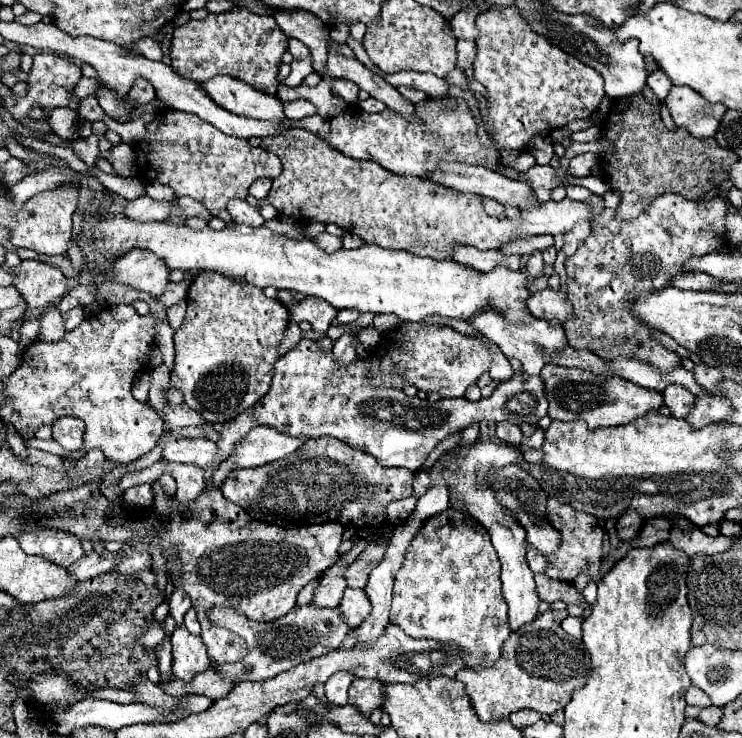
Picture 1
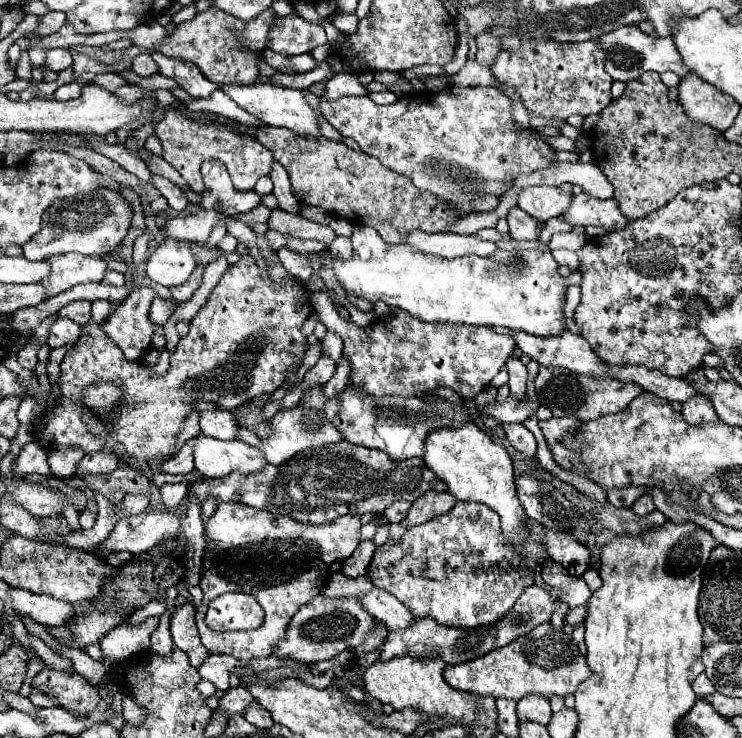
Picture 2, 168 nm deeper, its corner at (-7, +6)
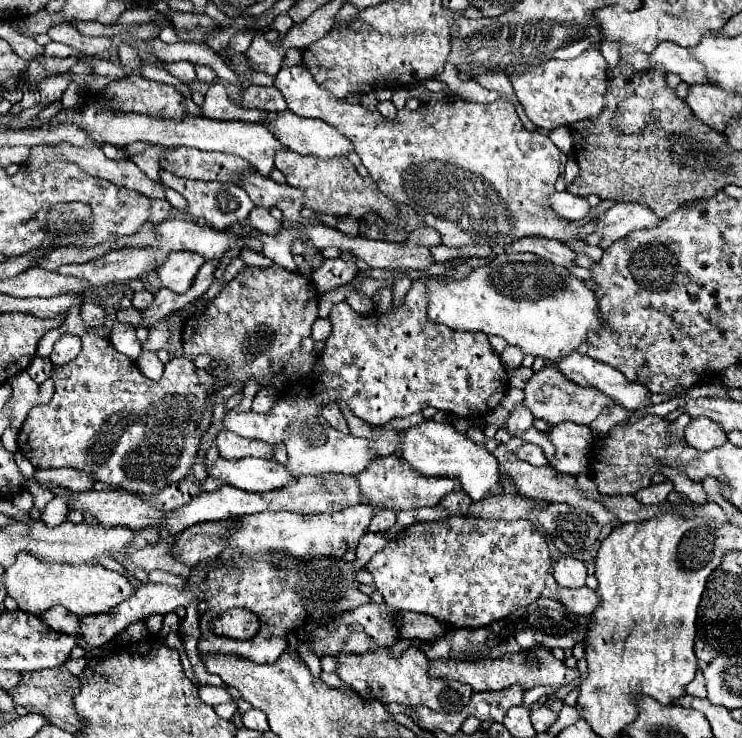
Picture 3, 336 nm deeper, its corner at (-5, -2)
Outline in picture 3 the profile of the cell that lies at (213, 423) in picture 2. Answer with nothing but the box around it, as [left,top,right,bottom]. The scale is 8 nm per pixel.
[217,430,275,460]

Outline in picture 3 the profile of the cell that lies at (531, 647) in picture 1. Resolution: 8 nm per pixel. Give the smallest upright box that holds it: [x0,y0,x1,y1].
[429,648,579,692]

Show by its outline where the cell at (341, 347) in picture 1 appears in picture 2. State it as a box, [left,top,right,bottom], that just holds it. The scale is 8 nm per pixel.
[323,356,349,398]

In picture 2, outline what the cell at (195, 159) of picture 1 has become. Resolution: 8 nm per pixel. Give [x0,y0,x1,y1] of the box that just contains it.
[155,108,275,194]

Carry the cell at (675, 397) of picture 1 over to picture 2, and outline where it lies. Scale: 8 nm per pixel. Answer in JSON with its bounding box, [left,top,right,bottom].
[681,394,717,424]

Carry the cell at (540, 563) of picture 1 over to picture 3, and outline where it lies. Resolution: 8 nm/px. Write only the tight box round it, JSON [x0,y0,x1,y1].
[559,586,599,616]

